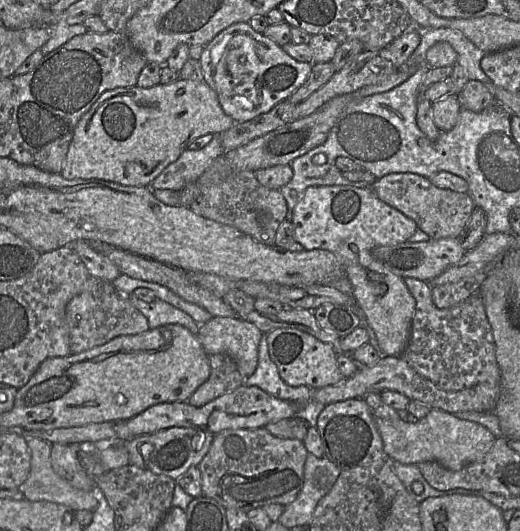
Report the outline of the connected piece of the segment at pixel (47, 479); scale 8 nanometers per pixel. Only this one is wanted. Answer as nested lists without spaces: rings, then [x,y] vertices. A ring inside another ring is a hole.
[[[27,440],[30,472],[26,482],[19,488],[23,499],[30,502],[52,502],[69,507],[73,511],[94,512],[99,502],[95,486],[92,491],[76,489],[58,476],[50,461],[51,446],[44,440]]]

